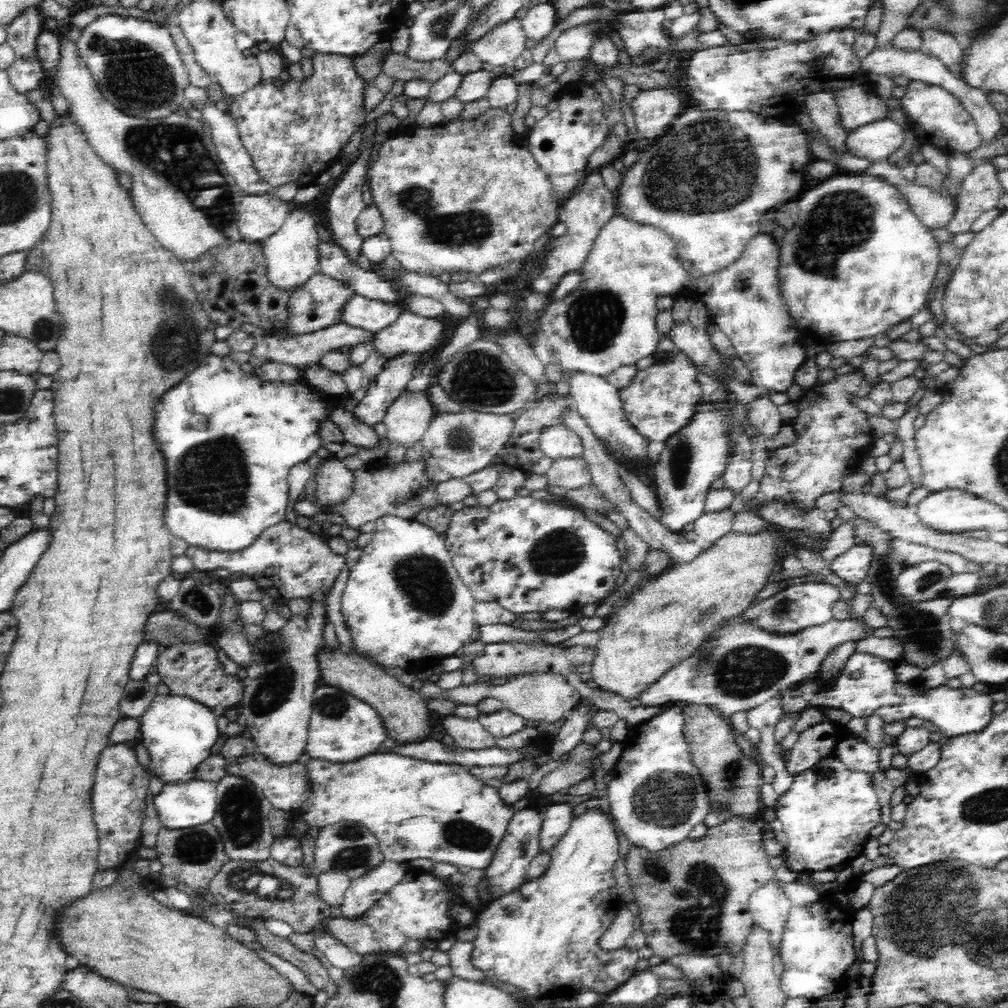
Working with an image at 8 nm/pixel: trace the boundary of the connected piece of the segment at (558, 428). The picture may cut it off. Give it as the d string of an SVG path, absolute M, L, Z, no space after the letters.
M563 422L552 423L542 428L539 441L542 454L553 460L574 456L578 458L584 454L582 439Z

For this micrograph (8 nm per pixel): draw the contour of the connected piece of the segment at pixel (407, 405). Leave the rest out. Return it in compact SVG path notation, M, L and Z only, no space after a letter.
M402 392L383 418L387 440L392 447L410 448L422 440L436 412L428 392Z

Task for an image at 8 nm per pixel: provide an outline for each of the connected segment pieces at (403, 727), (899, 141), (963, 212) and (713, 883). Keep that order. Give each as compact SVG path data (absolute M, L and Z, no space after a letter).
M320 648L319 664L320 678L323 678L324 685L335 686L374 707L384 722L384 729L391 742L411 743L429 738L433 730L430 710L419 691L400 683L396 677L369 660L357 657L357 654L346 654L339 648Z
M887 118L850 131L846 151L871 162L883 161L903 145L905 138L905 126Z
M986 158L966 176L956 196L954 218L944 228L954 234L970 232L974 220L983 212L998 206L1000 196L1005 194L999 182L999 169Z
M734 816L707 828L704 838L698 840L684 838L676 846L668 846L664 850L646 850L639 846L629 850L626 869L634 887L634 901L639 907L641 929L653 954L662 958L700 953L718 956L727 950L733 957L738 956L745 946L751 926L755 924L749 909L750 897L758 887L775 877L775 870L769 864L771 856L764 849L763 831L756 818Z

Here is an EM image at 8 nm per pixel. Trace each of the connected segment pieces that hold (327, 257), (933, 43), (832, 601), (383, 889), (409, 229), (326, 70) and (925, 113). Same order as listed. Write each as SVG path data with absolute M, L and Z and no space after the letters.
M330 242L318 243L319 269L324 275L347 282L356 295L366 298L383 299L384 302L404 302L404 296L390 282L375 270L366 271L352 263L341 247Z
M933 28L920 30L922 46L920 51L939 58L948 69L960 77L961 55L970 43L970 38L962 35L950 34Z
M823 583L794 584L766 598L758 604L753 604L744 613L744 620L756 624L760 630L778 635L797 634L798 631L812 626L821 626L833 620L832 606L840 602L841 595L838 588Z
M384 859L368 874L351 879L340 906L341 914L346 919L364 916L366 910L379 901L396 883L400 882L410 868L409 861L398 863Z
M491 108L488 112L480 114L477 118L468 121L456 120L443 122L434 125L432 128L421 128L413 124L404 128L403 131L396 131L382 142L378 156L373 160L370 170L370 189L373 196L373 204L380 210L384 221L383 231L392 242L392 255L408 270L415 273L438 277L442 272L456 272L456 270L468 270L480 274L482 270L496 268L498 264L509 262L522 262L526 256L534 251L534 243L547 233L552 226L559 222L558 201L549 196L552 182L537 165L536 159L528 148L522 148L524 143L514 142L514 130L510 124L510 114L504 112L506 108Z
M315 54L312 57L312 63L312 75L310 77L304 76L304 79L301 79L300 82L292 78L288 84L284 84L284 88L270 86L267 82L266 84L260 83L244 92L244 94L235 97L234 101L229 104L228 114L237 126L237 130L239 131L241 142L244 144L245 150L250 154L250 157L252 157L254 170L257 171L257 175L261 178L261 181L265 182L265 185L270 186L272 190L288 183L296 183L299 188L316 185L318 176L328 171L328 166L341 158L341 155L338 154L338 152L340 152L340 148L342 148L342 146L345 147L348 142L350 142L350 137L360 130L361 127L366 126L365 118L367 113L364 111L363 90L366 85L372 83L372 79L363 78L362 75L358 73L358 70L355 69L355 63L352 62L350 55Z
M910 81L905 87L901 102L901 108L908 115L908 125L920 146L932 144L948 154L954 154L970 153L983 144L977 122L950 91L927 82Z

